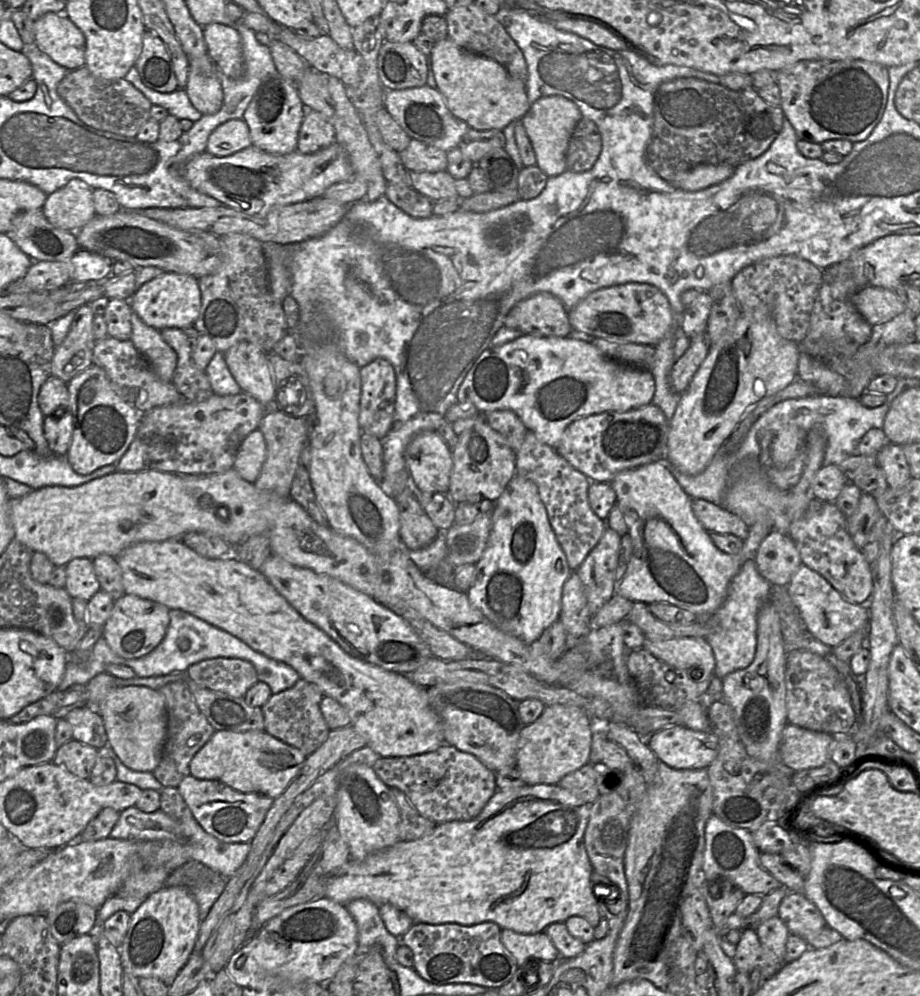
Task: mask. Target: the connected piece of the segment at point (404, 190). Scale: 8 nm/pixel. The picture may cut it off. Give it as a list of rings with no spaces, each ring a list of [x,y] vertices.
[[[389,183],[385,195],[394,205],[413,218],[425,219],[433,215],[434,202],[413,187]]]

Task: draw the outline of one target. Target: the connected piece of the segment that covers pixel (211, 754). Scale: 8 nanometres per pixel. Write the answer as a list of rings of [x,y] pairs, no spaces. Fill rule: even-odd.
[[[265,730],[215,731],[193,756],[190,774],[197,779],[220,781],[243,793],[259,793],[275,799],[284,792],[306,758],[301,750]]]

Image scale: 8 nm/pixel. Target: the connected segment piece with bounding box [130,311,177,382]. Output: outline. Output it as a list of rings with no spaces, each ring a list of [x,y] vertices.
[[[131,312],[131,341],[148,360],[157,376],[171,382],[177,366],[177,354],[162,338],[159,330],[146,325],[135,312]]]

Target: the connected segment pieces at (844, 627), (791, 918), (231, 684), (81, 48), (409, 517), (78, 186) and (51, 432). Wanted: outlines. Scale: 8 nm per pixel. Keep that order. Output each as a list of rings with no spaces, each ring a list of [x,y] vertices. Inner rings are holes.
[[[803,564],[792,575],[786,588],[807,631],[813,638],[830,648],[836,647],[850,635],[869,624],[868,604],[853,604],[845,600],[824,577]]]
[[[789,892],[781,901],[777,916],[791,934],[805,940],[827,925],[820,910],[803,893]]]
[[[236,658],[202,660],[191,665],[186,672],[199,686],[233,697],[244,697],[247,690],[259,681],[253,664]]]
[[[64,13],[44,14],[34,21],[34,32],[36,46],[58,65],[70,71],[85,65],[85,36]]]
[[[413,487],[405,489],[395,500],[399,507],[400,539],[409,550],[430,545],[439,529],[422,508]]]
[[[73,178],[47,196],[42,212],[53,226],[76,232],[96,215],[92,191],[83,180]]]
[[[70,410],[44,416],[43,432],[55,456],[65,456],[73,433],[73,415]]]

